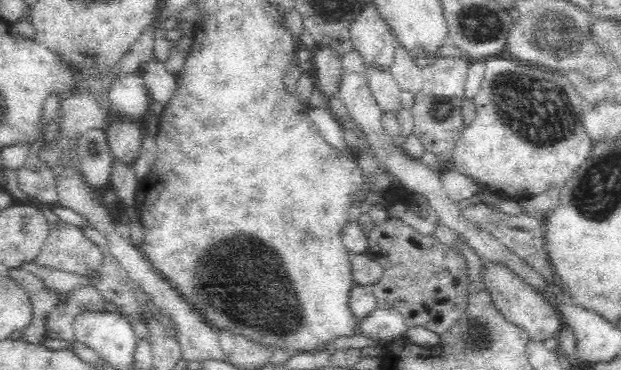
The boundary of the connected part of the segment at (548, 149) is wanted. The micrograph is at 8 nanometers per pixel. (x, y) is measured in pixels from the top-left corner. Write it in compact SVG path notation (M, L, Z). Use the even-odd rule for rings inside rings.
M497 56L485 58L483 82L471 104L477 114L455 142L455 172L471 178L477 186L489 190L491 194L521 200L529 196L539 196L549 188L565 188L573 172L581 168L591 150L595 150L595 144L589 140L583 128L583 106L587 106L585 100L577 94L575 86L565 76L543 72L541 66L531 66L519 60L505 60Z

